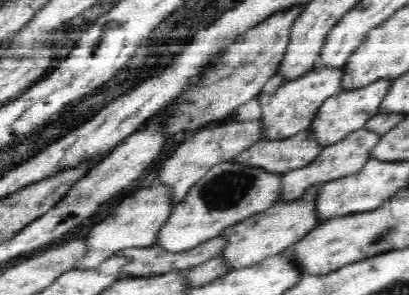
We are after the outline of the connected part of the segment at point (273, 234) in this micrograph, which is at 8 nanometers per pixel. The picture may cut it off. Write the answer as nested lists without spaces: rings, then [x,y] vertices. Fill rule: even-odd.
[[[323,183],[309,186],[301,197],[291,201],[279,202],[258,214],[227,227],[220,235],[226,240],[226,246],[219,251],[219,258],[226,262],[231,270],[238,270],[245,266],[252,266],[262,259],[290,250],[292,245],[303,236],[308,235],[323,219],[316,217],[314,201]]]

